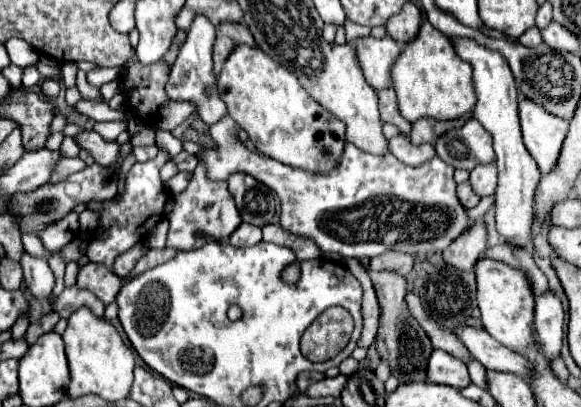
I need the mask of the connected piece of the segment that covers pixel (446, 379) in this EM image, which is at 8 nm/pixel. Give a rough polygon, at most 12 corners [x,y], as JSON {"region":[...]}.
{"region":[[440,349],[428,361],[428,381],[464,389],[462,361]]}

